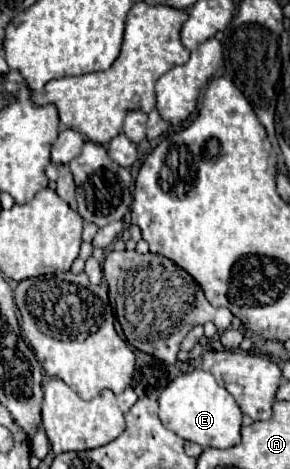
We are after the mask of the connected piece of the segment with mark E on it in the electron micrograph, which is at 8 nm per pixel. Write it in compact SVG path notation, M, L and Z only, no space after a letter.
M189 371L175 377L159 395L159 419L161 423L185 441L199 443L203 449L217 447L229 449L241 441L243 413L233 395L219 387L215 377L205 371Z

